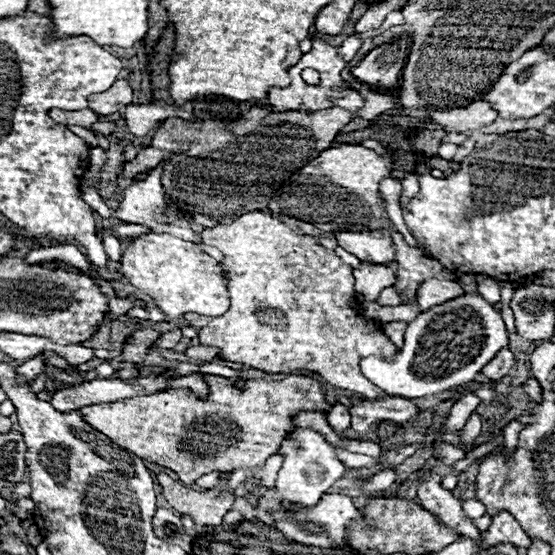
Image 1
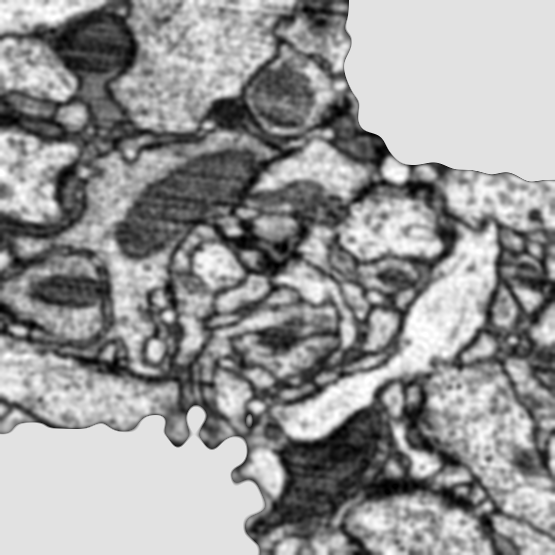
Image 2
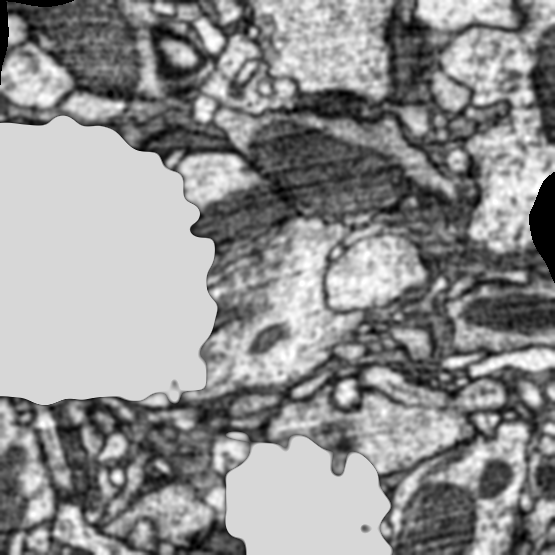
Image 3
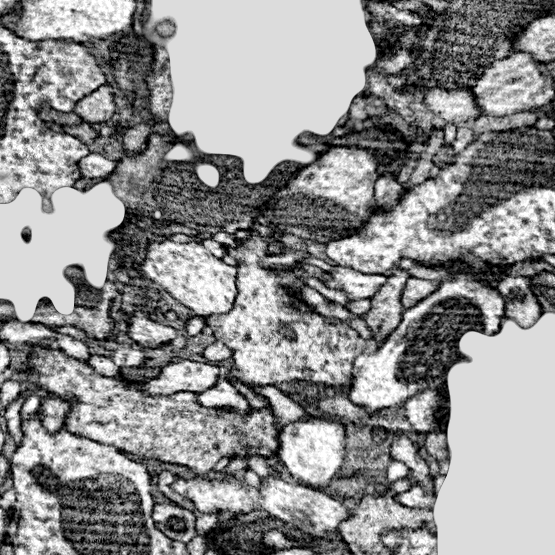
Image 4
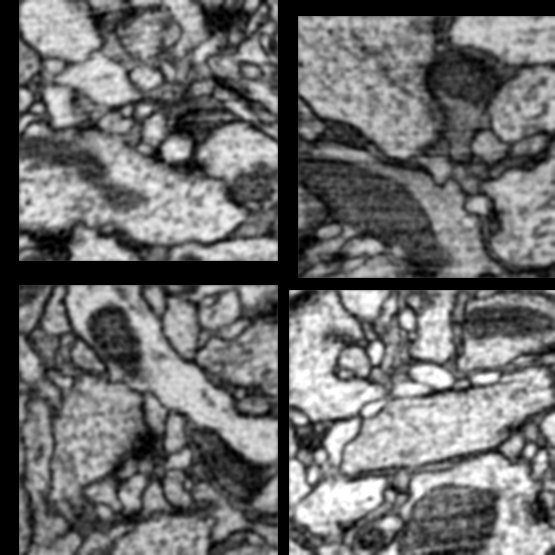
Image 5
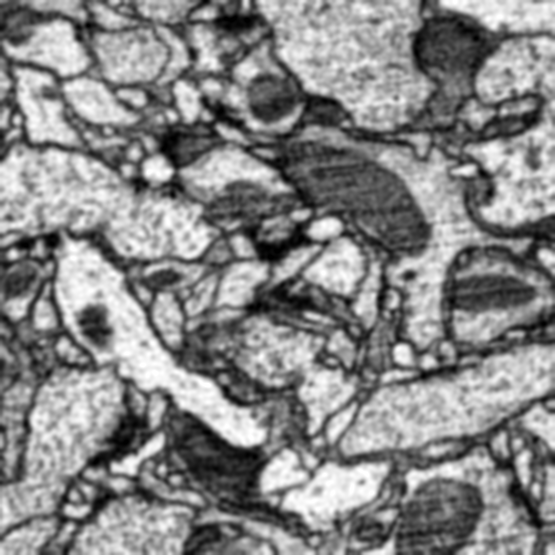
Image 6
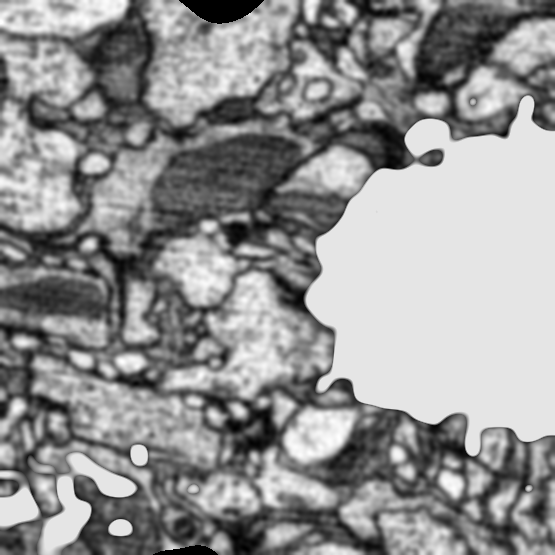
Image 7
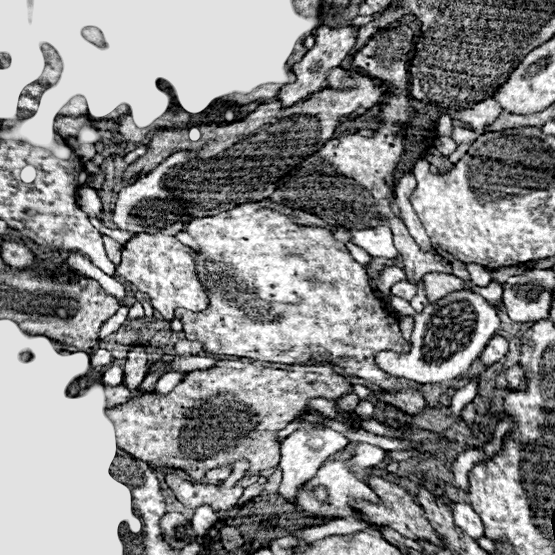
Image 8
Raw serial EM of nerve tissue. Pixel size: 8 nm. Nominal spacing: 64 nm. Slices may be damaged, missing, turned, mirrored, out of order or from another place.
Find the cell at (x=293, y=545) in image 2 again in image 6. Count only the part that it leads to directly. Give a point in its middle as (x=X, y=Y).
(x=259, y=551)

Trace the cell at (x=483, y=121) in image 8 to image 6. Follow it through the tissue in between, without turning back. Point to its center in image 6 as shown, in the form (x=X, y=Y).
(x=137, y=98)

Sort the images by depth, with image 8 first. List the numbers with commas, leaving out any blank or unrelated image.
8, 1, 3, 4, 7, 5, 6, 2

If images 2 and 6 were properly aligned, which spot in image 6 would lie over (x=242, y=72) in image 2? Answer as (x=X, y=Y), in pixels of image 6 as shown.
(x=312, y=72)

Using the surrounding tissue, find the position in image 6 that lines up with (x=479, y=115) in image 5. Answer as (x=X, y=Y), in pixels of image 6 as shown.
(x=459, y=83)

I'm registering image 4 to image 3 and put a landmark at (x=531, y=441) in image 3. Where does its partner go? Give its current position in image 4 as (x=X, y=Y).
(x=11, y=430)

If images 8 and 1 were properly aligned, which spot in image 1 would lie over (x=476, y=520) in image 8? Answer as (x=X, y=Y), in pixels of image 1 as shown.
(x=480, y=506)

